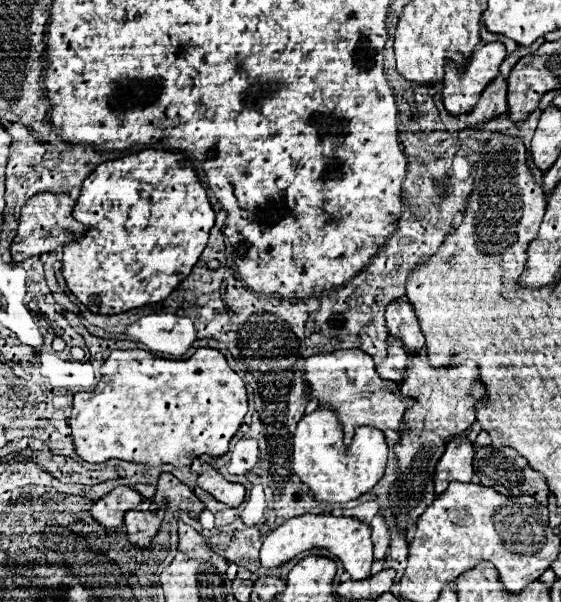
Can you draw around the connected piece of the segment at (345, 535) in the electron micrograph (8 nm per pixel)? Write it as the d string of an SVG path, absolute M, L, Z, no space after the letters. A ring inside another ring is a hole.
M304 515L296 517L278 529L274 529L266 539L260 549L260 565L264 569L280 567L292 559L296 559L302 551L310 549L328 549L332 555L336 555L344 571L350 575L354 581L362 581L370 577L370 567L372 567L372 541L370 541L370 527L358 519L350 517L334 517L334 515Z

